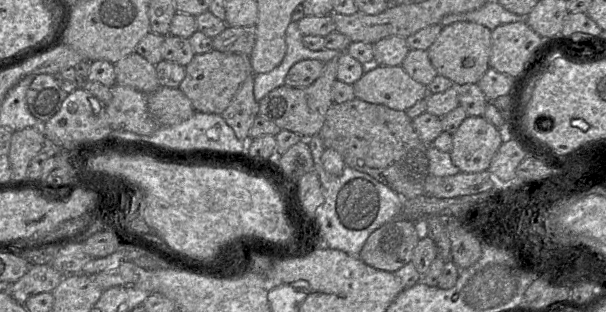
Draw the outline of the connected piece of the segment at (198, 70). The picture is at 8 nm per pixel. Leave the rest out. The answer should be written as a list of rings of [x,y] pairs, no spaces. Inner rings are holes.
[[[212,50],[205,54],[195,55],[185,66],[185,78],[178,89],[190,100],[196,112],[221,115],[251,74],[250,56]]]

